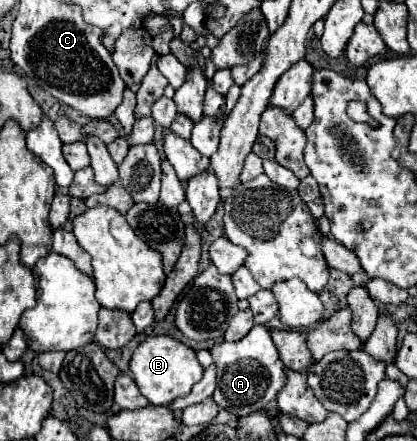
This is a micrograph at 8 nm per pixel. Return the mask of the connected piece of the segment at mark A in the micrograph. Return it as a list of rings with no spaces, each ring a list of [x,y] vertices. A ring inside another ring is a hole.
[[[255,324],[251,332],[237,342],[215,344],[211,354],[217,364],[217,388],[213,392],[213,400],[219,408],[235,416],[263,410],[285,386],[285,364],[277,354],[267,324]]]

